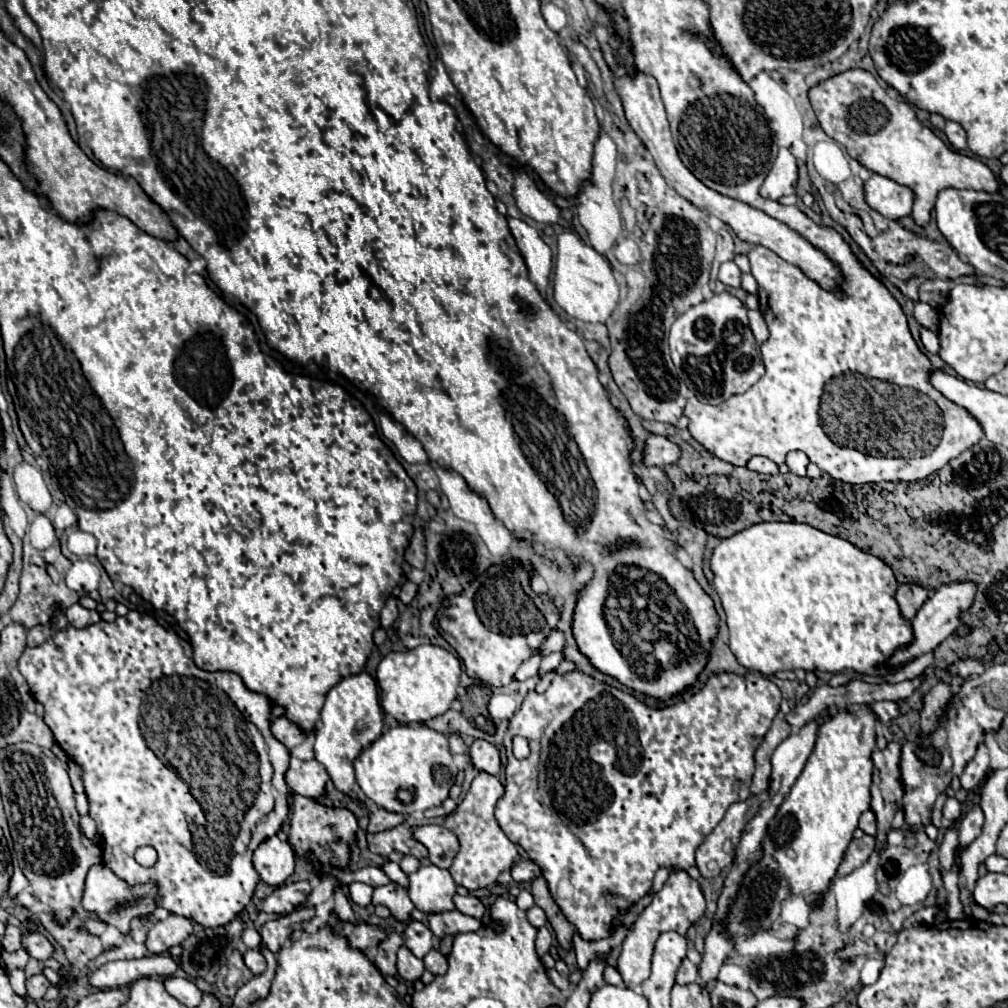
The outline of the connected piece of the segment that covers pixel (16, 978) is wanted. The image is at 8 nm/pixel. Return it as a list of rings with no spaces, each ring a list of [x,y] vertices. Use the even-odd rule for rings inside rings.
[[[12,970],[12,972],[8,972],[8,976],[10,976],[10,984],[12,984],[12,988],[20,994],[20,996],[26,996],[26,986],[24,986],[24,970]]]

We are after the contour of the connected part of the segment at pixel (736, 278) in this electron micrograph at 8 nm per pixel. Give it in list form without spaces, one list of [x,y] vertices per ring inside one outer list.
[[[724,262],[718,272],[718,280],[726,284],[728,288],[740,288],[742,286],[742,272],[734,262]]]

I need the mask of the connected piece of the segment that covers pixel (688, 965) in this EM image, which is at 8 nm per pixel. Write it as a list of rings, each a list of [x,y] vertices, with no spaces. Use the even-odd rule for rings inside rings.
[[[684,958],[682,966],[678,968],[676,982],[678,984],[688,984],[688,982],[696,982],[696,980],[698,980],[698,966],[694,962],[690,962],[688,958]]]

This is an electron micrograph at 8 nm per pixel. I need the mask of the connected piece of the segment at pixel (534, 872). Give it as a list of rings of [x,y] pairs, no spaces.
[[[520,860],[520,862],[516,862],[512,866],[512,878],[516,882],[530,882],[530,880],[534,880],[538,876],[540,876],[540,868],[532,860]]]

